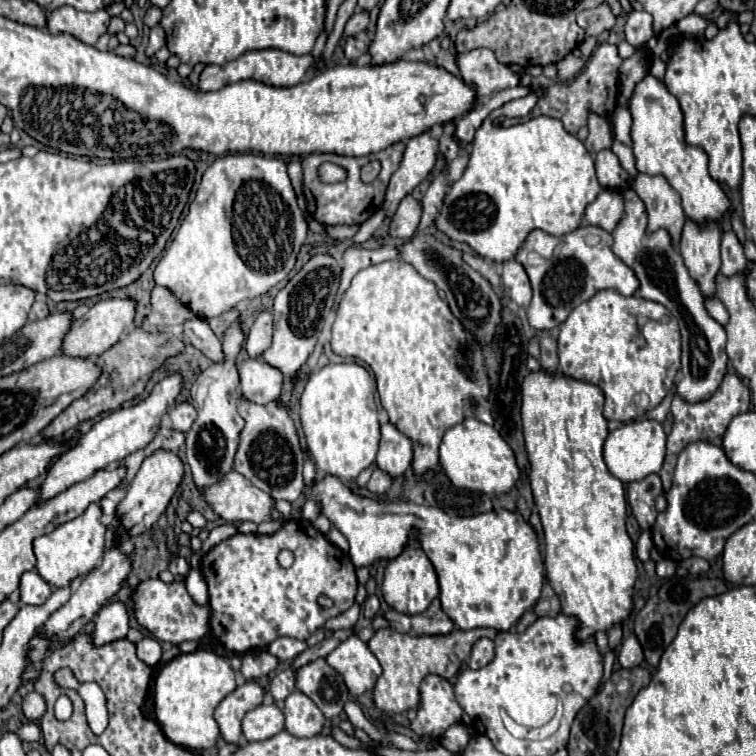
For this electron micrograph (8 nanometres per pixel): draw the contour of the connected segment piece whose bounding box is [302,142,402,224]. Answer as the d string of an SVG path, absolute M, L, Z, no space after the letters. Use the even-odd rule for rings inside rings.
M396 142L378 154L368 154L368 156L360 156L360 158L348 158L348 156L338 156L338 154L308 154L308 156L304 156L302 158L304 194L308 200L308 210L310 210L312 218L316 218L316 222L320 222L320 224L362 224L384 204L390 176L398 170L400 160L402 160L402 142ZM372 160L378 160L382 164L382 170L372 184L362 184L360 182L360 168ZM322 162L332 162L332 164L338 164L340 168L348 170L346 180L336 182L336 184L320 182L318 166ZM314 208L316 208L316 214L314 214Z

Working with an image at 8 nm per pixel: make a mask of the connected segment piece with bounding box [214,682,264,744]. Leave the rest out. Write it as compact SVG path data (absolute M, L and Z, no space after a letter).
M244 682L234 692L230 692L216 708L214 720L220 726L222 740L238 744L242 738L242 718L248 710L262 704L264 690L256 682Z

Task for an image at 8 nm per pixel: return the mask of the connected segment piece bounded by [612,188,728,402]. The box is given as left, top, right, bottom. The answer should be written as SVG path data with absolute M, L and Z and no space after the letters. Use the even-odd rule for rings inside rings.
M632 188L624 190L626 214L620 220L618 228L612 232L614 236L614 254L624 260L630 268L634 268L640 278L640 296L664 304L678 320L682 332L682 380L676 386L678 396L686 402L702 402L708 400L722 384L726 376L728 356L726 356L726 332L724 328L708 316L704 310L704 296L700 294L698 284L690 278L680 252L672 246L666 230L658 230L654 234L646 234L646 212L642 200L636 196Z

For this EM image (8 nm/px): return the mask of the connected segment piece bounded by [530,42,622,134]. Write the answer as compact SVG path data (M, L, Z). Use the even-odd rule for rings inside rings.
M602 42L592 58L586 62L584 70L570 82L556 82L548 88L546 96L540 98L530 112L530 116L550 116L558 118L570 134L576 134L582 126L586 126L590 114L598 116L612 116L618 104L618 68L622 60L618 56L618 48L614 44Z

